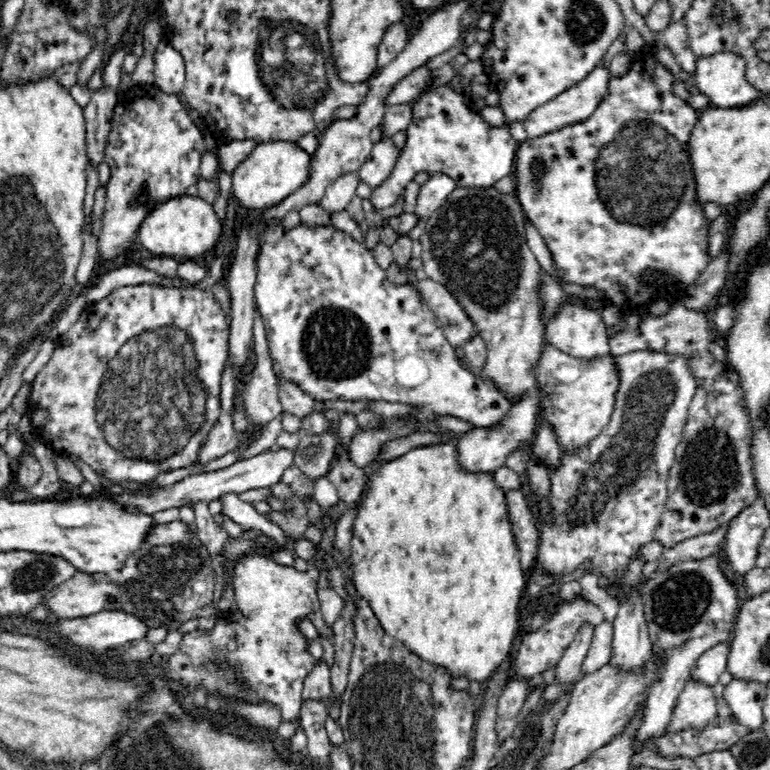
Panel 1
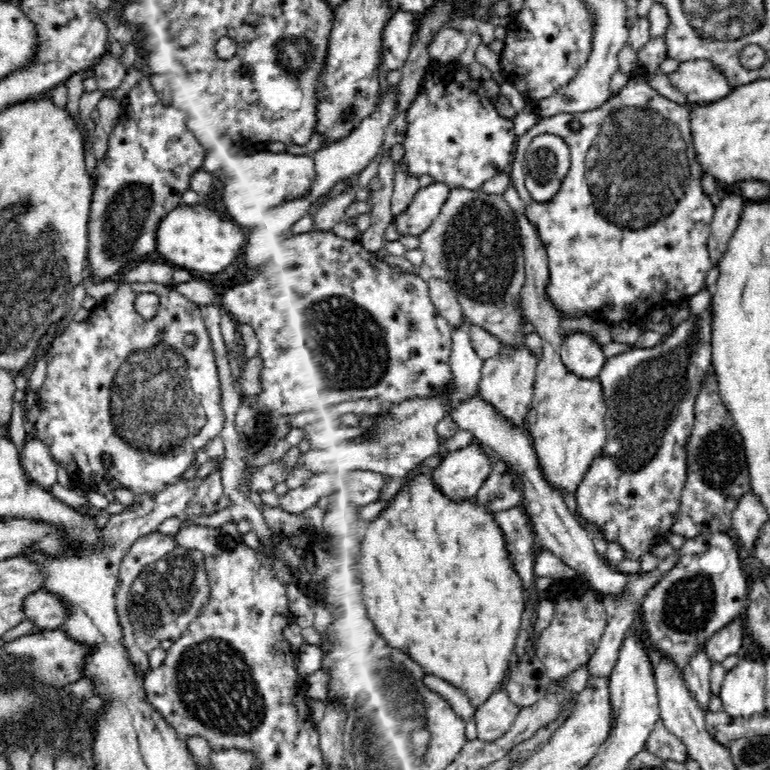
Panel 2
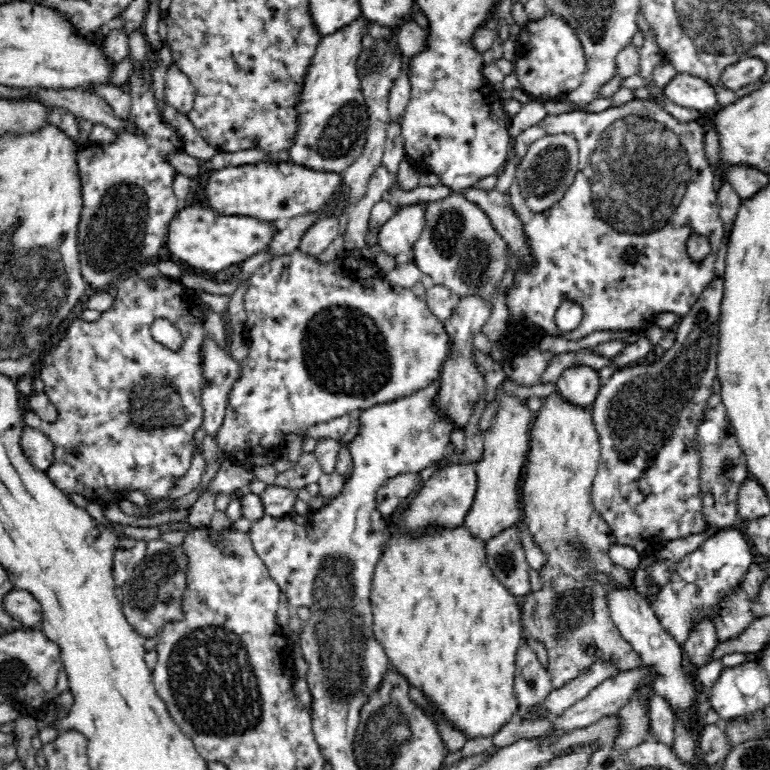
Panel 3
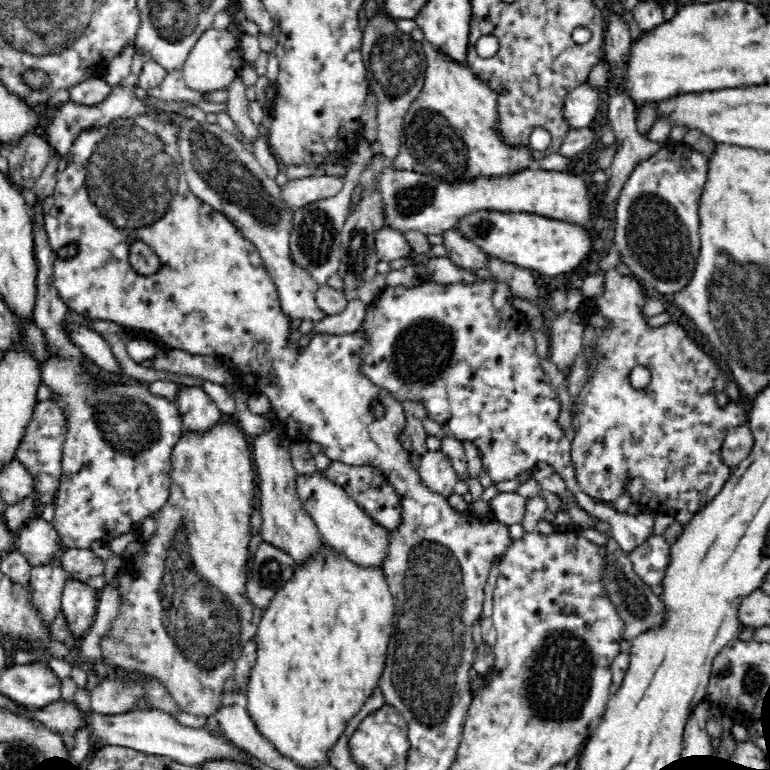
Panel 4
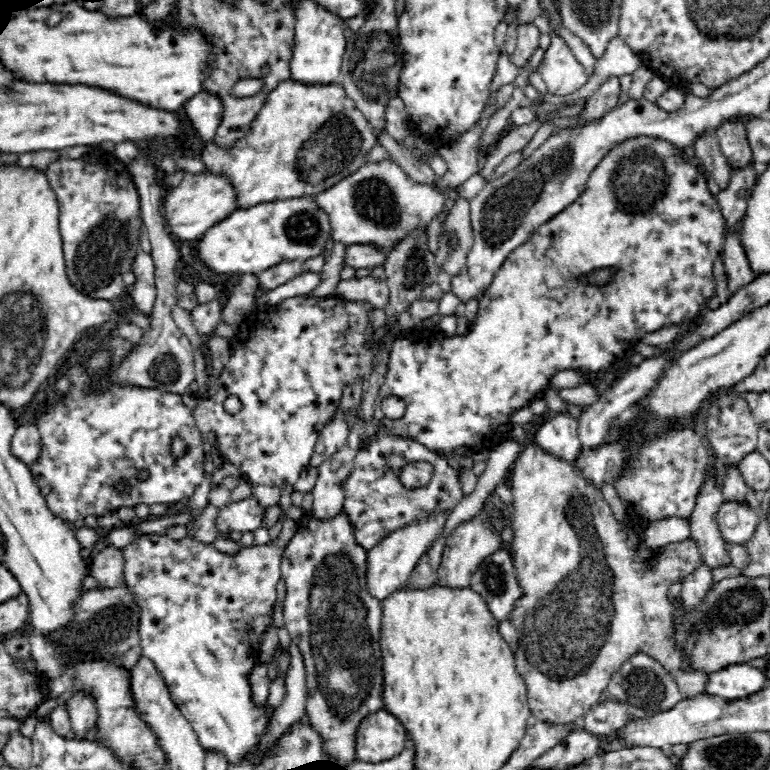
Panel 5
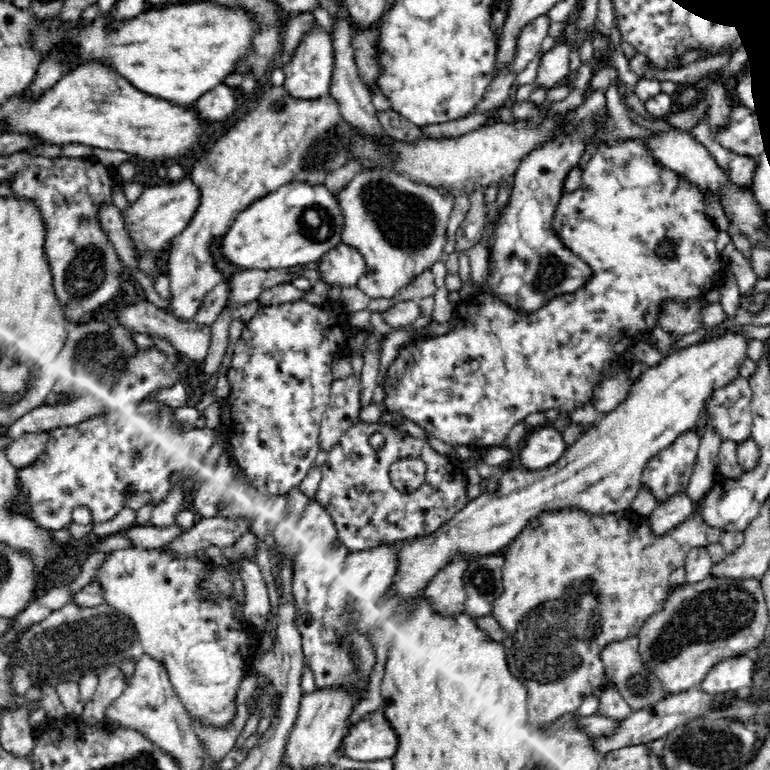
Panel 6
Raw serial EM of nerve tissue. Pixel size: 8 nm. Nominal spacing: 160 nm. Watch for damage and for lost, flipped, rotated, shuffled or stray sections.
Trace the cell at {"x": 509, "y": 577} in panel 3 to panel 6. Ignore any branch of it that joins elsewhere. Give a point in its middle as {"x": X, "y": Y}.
{"x": 483, "y": 580}

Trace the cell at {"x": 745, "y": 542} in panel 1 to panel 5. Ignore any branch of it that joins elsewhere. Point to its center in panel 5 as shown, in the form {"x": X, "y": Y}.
{"x": 755, "y": 468}

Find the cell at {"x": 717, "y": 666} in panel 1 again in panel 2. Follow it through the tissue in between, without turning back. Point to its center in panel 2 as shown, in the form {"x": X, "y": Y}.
{"x": 720, "y": 645}

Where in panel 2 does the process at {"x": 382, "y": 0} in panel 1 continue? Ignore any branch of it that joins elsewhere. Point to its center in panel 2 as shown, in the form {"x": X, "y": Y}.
{"x": 347, "y": 89}

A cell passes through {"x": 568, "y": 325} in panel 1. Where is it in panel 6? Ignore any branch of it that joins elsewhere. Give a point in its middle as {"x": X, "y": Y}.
{"x": 544, "y": 447}

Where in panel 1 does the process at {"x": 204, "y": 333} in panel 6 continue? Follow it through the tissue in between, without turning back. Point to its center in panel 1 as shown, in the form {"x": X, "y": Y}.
{"x": 23, "y": 197}

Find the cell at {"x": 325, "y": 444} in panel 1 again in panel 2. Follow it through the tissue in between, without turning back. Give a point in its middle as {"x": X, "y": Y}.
{"x": 296, "y": 501}

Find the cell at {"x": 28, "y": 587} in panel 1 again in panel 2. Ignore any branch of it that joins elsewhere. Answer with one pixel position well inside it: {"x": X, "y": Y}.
{"x": 5, "y": 585}

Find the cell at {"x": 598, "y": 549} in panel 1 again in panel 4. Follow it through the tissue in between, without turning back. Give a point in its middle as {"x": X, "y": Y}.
{"x": 116, "y": 455}

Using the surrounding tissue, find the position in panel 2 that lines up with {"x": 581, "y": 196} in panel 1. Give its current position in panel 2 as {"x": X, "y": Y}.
{"x": 581, "y": 190}

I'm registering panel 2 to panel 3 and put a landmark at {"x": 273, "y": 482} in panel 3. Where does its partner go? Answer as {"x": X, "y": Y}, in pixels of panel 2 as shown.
{"x": 275, "y": 487}

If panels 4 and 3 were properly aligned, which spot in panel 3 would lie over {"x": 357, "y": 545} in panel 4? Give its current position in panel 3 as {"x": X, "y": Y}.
{"x": 412, "y": 545}

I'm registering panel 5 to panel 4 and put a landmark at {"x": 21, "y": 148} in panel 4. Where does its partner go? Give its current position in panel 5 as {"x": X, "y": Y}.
{"x": 748, "y": 148}

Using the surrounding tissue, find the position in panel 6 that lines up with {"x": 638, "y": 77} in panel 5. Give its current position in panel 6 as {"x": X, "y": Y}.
{"x": 634, "y": 74}

